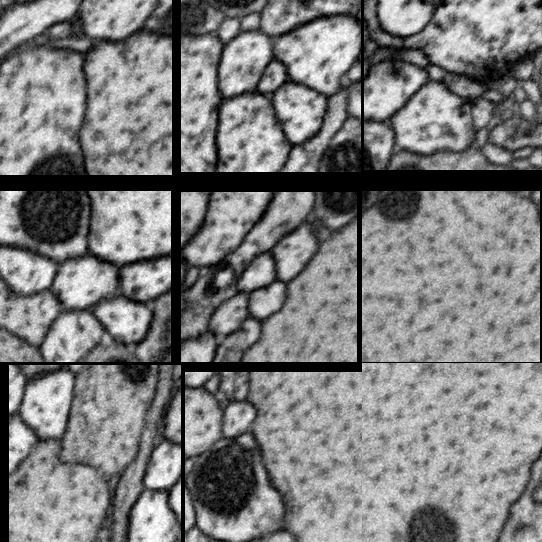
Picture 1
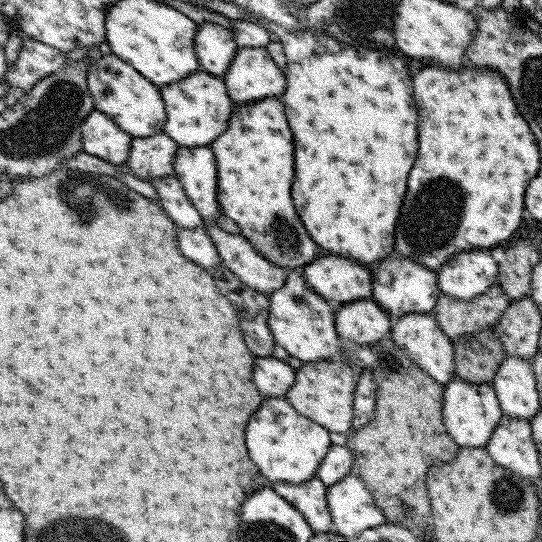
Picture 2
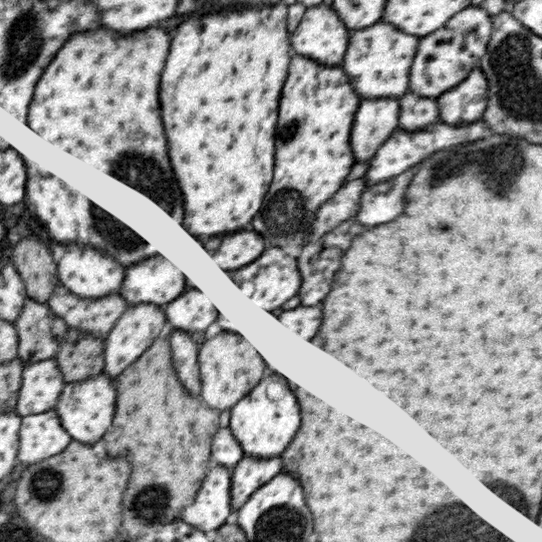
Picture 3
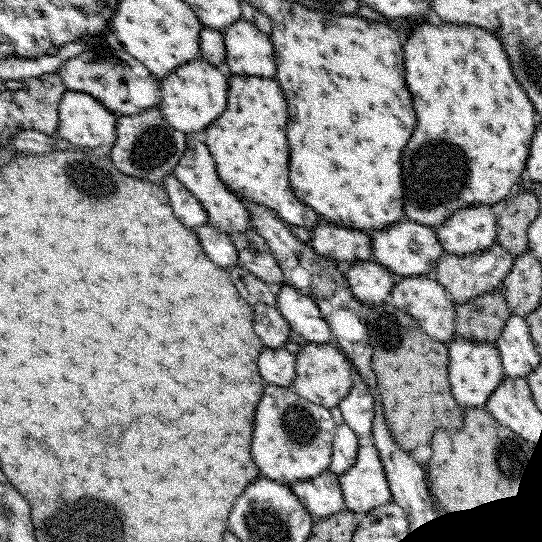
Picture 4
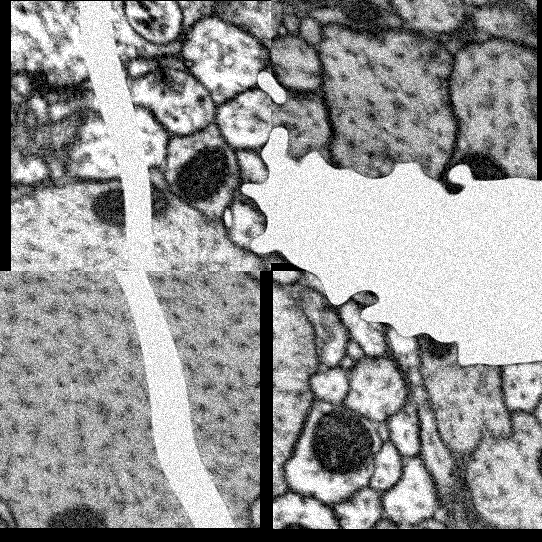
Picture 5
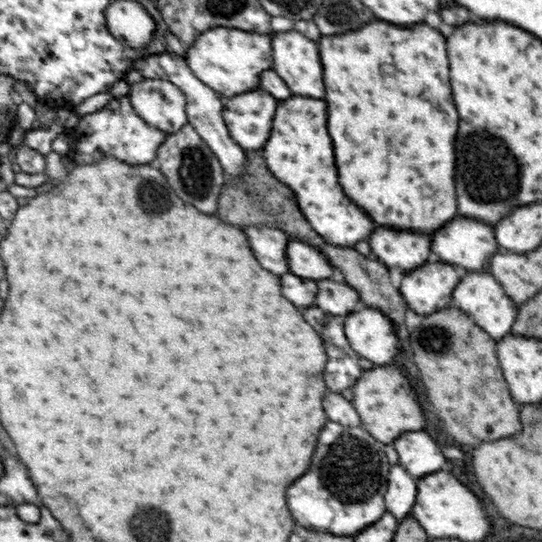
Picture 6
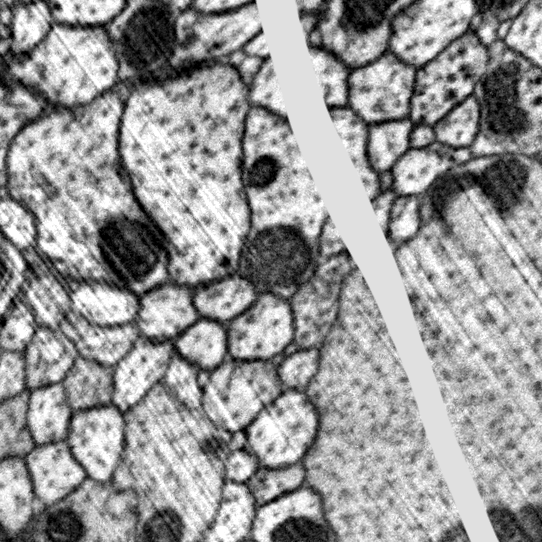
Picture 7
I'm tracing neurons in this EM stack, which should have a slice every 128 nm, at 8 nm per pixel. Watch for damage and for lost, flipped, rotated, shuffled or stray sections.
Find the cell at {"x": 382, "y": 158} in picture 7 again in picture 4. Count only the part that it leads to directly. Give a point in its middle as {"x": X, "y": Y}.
{"x": 196, "y": 170}

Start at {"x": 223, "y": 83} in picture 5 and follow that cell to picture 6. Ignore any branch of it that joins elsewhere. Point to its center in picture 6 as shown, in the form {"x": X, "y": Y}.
{"x": 229, "y": 62}

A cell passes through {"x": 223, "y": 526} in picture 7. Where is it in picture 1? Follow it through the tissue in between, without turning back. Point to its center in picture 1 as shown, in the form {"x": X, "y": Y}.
{"x": 152, "y": 526}

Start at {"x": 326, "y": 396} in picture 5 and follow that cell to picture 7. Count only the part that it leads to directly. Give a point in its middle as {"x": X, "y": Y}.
{"x": 301, "y": 367}

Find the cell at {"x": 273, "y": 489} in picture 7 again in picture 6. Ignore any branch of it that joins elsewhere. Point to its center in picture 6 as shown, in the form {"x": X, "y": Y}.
{"x": 374, "y": 541}

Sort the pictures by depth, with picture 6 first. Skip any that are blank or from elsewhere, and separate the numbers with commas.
6, 1, 5, 4, 2, 3, 7

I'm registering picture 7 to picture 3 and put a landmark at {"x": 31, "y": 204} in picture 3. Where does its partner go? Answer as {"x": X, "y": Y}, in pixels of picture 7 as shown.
{"x": 36, "y": 240}

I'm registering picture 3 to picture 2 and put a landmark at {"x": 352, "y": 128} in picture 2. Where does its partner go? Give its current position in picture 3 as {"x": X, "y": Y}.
{"x": 225, "y": 89}

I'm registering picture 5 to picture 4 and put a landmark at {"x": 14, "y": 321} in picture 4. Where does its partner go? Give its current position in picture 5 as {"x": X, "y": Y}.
{"x": 9, "y": 327}

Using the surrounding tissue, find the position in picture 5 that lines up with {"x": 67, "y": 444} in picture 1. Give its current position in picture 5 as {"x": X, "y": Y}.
{"x": 509, "y": 410}

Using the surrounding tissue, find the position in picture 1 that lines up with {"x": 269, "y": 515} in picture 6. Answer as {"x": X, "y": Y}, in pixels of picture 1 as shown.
{"x": 310, "y": 527}

